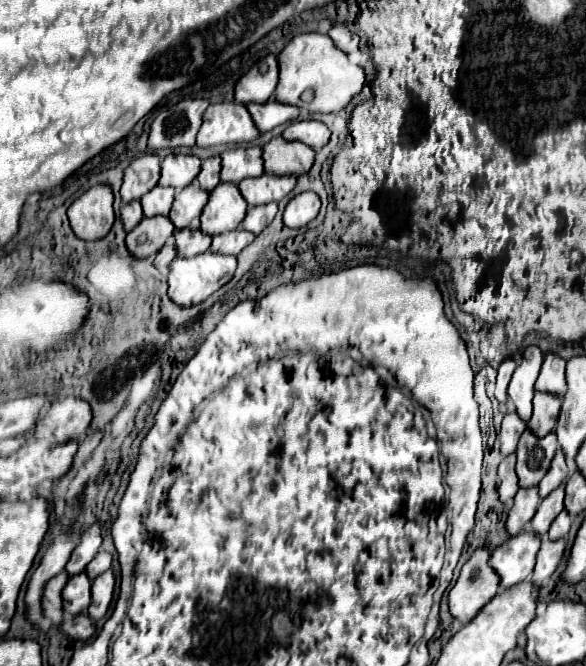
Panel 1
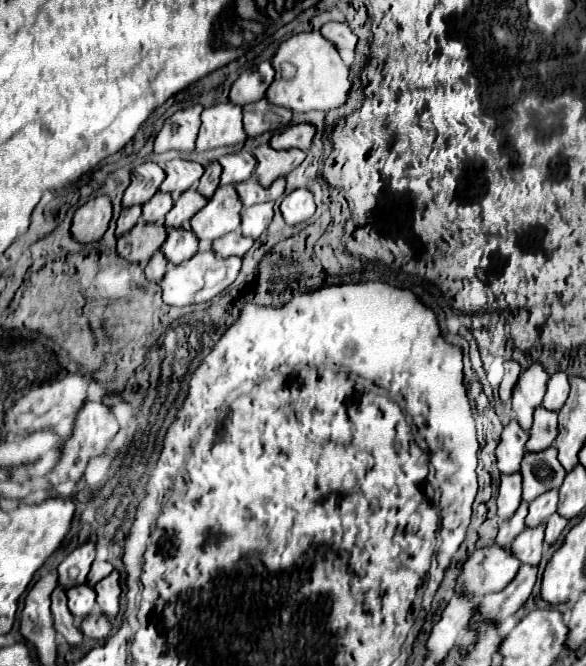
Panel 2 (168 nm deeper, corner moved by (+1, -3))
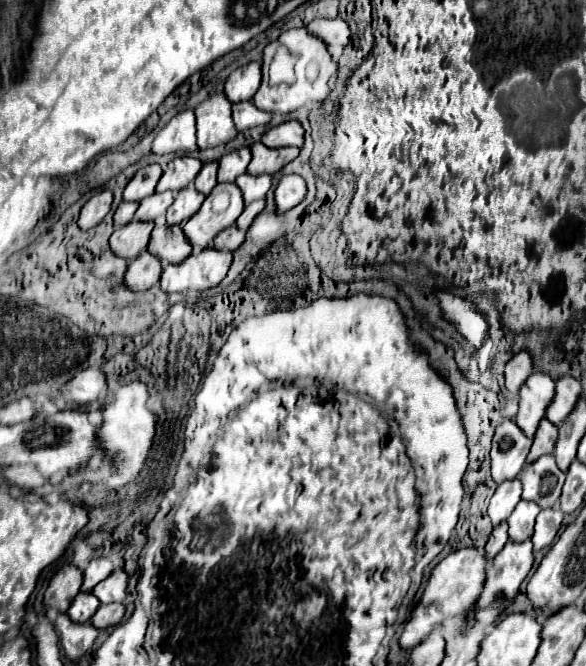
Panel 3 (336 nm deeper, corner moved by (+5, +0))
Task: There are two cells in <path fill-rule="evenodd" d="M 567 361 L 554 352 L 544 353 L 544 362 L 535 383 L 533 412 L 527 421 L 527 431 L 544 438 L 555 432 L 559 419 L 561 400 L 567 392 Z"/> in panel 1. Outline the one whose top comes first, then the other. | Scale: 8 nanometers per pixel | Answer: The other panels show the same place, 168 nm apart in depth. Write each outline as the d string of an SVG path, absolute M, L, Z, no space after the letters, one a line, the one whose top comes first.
M554 352L544 353L544 362L535 383L535 389L563 400L567 392L567 361Z
M536 390L533 398L532 416L527 421L527 431L539 438L544 438L549 433L555 432L560 409L561 399L559 397Z

